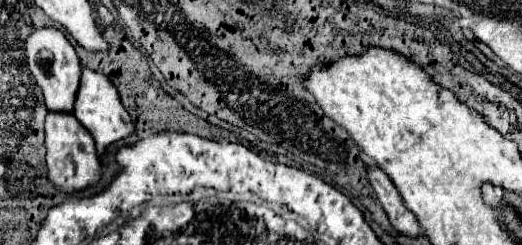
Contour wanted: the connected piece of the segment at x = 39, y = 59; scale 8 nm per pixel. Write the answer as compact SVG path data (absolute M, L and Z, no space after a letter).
M41 27L41 29L33 31L25 39L25 61L27 61L27 67L29 67L35 83L43 91L47 109L71 113L75 93L79 87L79 77L81 77L81 61L79 61L75 47L69 43L67 35L57 27Z

